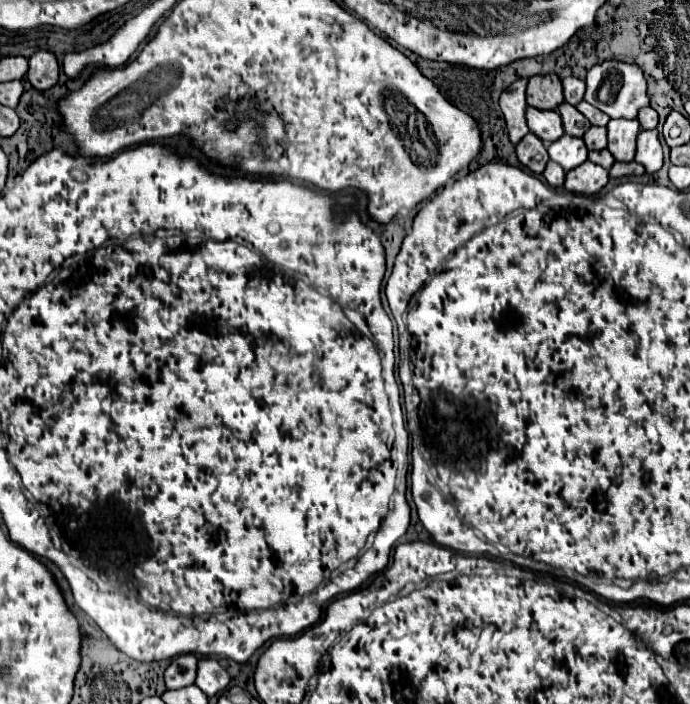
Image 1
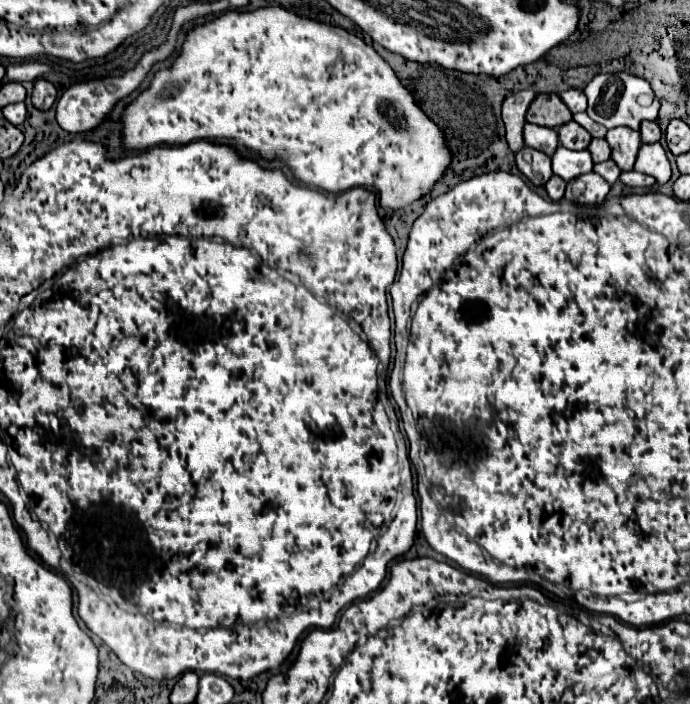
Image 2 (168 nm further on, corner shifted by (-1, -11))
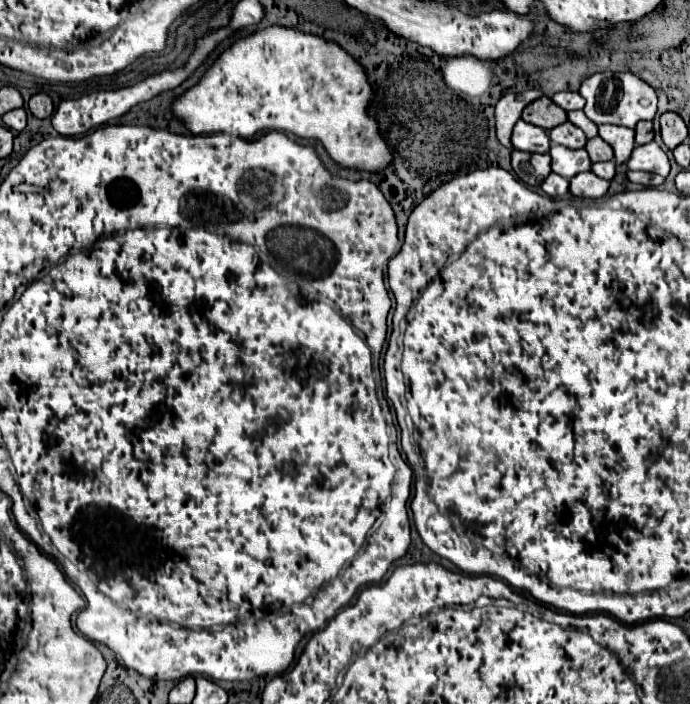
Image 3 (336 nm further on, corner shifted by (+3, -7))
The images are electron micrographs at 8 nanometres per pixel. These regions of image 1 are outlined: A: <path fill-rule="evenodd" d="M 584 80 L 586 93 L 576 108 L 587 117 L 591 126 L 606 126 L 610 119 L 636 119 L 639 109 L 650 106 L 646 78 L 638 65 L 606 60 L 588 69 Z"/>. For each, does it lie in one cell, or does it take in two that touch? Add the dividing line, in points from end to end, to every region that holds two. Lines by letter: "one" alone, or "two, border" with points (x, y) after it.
A: two, border (583, 100), (602, 110), (611, 118)

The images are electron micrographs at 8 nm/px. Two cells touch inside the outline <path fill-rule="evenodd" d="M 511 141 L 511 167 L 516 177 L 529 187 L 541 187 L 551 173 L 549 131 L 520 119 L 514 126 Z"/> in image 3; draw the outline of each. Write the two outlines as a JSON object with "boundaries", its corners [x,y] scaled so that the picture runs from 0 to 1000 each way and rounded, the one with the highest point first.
{"boundaries":[[[[755,169],[745,179],[741,200],[743,212],[759,216],[790,219],[796,217],[799,210],[796,186]]],[[[742,212],[741,217],[741,237],[748,251],[767,266],[784,266],[788,254],[799,246],[797,219],[768,217],[746,212]]]]}

